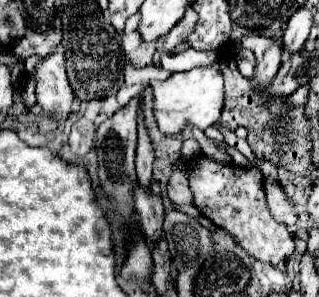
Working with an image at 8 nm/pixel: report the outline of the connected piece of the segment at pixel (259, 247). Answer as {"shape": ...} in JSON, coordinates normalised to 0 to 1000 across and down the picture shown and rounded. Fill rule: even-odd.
{"shape":[[[649,525],[618,532],[611,545],[561,545],[549,566],[592,572],[592,620],[611,660],[611,700],[655,734],[674,761],[724,788],[755,835],[768,835],[793,869],[843,889],[881,889],[925,842],[918,795],[900,761],[868,754],[837,700],[824,646],[824,586],[806,566],[749,566],[737,552],[687,552]]]}

